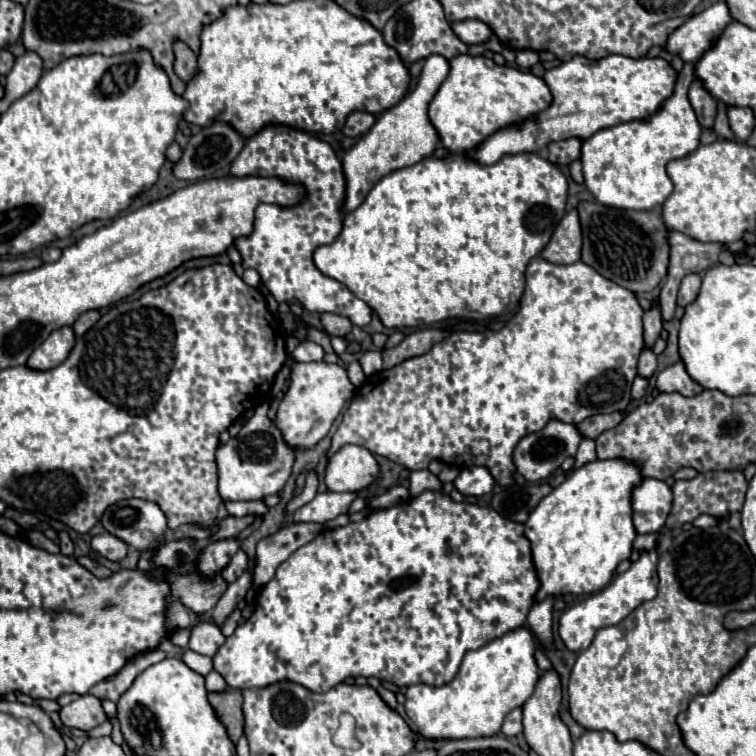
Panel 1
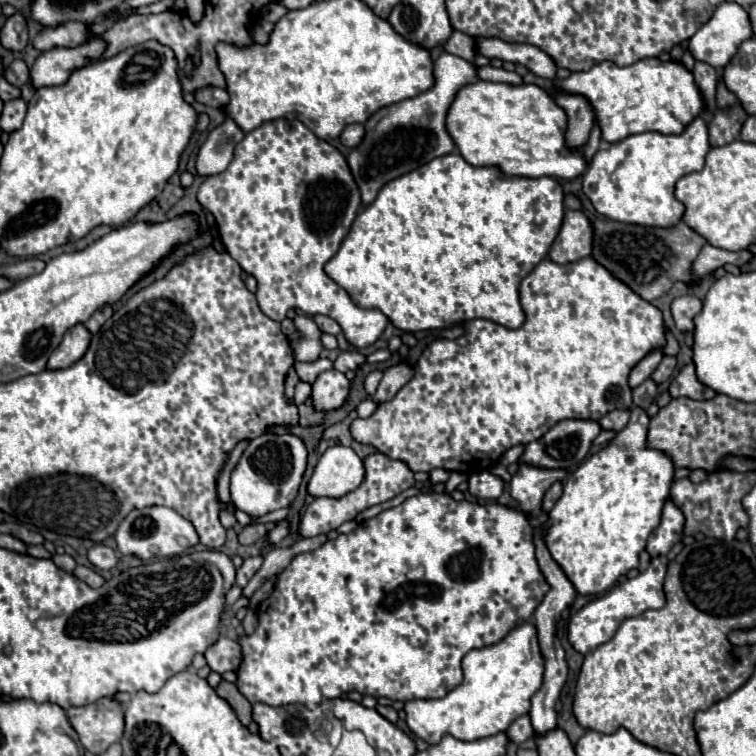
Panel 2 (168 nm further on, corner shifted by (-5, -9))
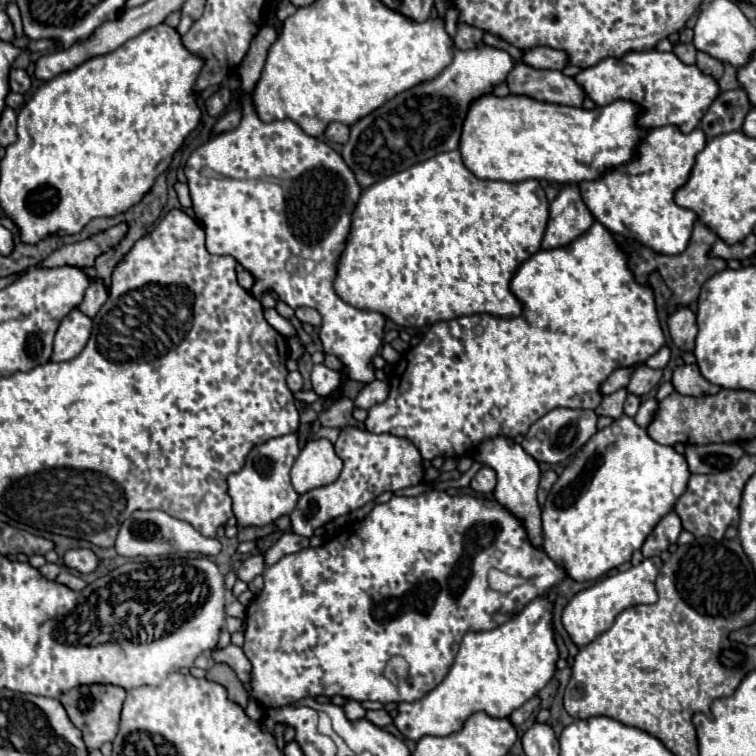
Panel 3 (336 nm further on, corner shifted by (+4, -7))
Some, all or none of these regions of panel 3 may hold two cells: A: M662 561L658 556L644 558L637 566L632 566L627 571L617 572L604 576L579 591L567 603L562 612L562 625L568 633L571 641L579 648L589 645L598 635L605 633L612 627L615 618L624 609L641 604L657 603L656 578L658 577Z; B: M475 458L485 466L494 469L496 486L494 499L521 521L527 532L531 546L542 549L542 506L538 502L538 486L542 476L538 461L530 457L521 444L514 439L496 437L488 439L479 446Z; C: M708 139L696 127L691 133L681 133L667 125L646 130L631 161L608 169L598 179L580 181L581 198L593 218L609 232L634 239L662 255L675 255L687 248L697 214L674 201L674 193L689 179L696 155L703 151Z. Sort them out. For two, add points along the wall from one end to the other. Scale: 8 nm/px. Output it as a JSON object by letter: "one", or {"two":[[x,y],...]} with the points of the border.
{"A":"one","B":"one","C":"one"}

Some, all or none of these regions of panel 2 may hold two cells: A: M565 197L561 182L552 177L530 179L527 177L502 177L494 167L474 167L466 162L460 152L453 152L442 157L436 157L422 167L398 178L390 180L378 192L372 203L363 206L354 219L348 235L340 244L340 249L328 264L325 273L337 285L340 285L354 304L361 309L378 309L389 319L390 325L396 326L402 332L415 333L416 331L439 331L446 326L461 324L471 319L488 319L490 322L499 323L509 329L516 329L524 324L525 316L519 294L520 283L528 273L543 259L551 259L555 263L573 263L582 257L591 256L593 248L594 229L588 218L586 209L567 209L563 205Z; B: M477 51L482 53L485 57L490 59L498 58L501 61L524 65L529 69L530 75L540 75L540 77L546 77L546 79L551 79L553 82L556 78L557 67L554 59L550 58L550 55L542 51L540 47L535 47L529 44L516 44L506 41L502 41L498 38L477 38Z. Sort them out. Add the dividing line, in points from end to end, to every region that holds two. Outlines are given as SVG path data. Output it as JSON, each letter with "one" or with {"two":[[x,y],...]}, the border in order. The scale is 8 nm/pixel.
{"A":{"two":[[565,210],[559,230],[547,252],[547,257]]},"B":"one"}

